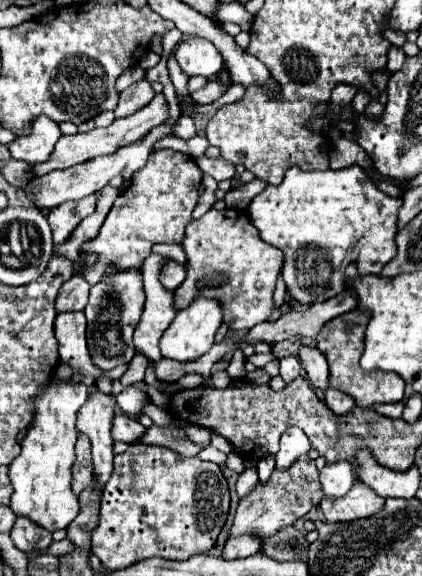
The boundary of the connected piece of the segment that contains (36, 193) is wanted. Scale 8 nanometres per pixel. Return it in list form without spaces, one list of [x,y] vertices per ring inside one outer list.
[[[163,123],[155,129],[151,129],[147,135],[143,135],[139,141],[133,141],[133,145],[125,145],[115,153],[109,153],[103,157],[93,157],[91,161],[79,163],[71,169],[63,169],[63,171],[57,169],[57,171],[43,175],[43,177],[35,177],[27,185],[27,197],[31,197],[31,201],[35,201],[35,205],[39,209],[51,209],[51,207],[57,207],[65,201],[79,201],[83,197],[89,197],[89,195],[101,191],[115,175],[129,179],[135,171],[139,171],[147,163],[147,155],[153,151],[155,143],[167,135],[173,135],[173,129],[175,129],[175,123]]]

